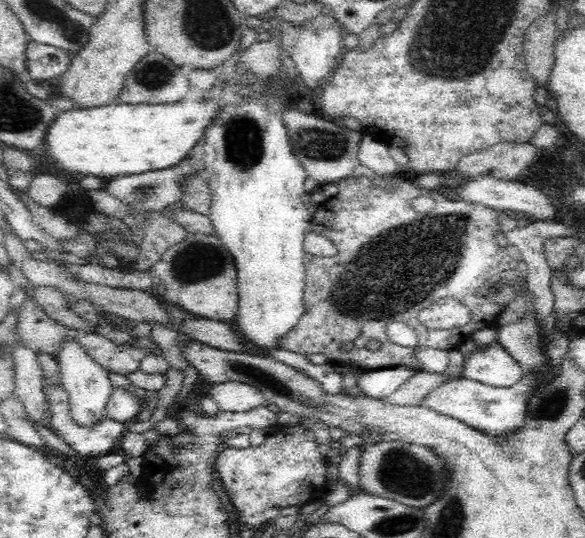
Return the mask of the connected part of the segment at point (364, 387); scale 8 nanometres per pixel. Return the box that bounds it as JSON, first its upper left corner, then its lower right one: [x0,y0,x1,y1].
[357,367,417,399]

